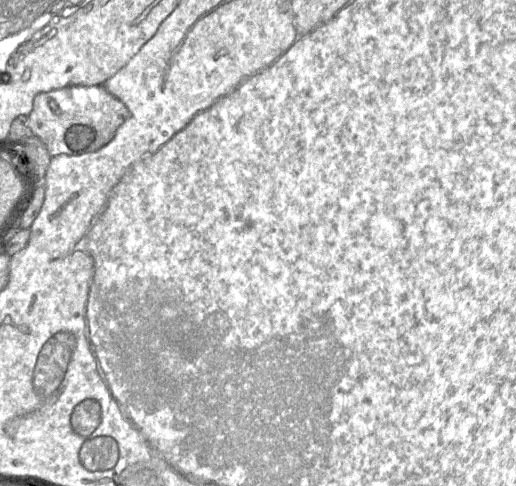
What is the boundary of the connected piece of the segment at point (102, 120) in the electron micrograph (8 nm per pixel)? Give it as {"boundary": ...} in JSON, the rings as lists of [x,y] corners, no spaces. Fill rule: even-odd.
{"boundary":[[[103,85],[67,86],[34,97],[28,126],[32,135],[45,144],[51,157],[82,155],[96,152],[108,144],[129,117],[127,107]]]}

